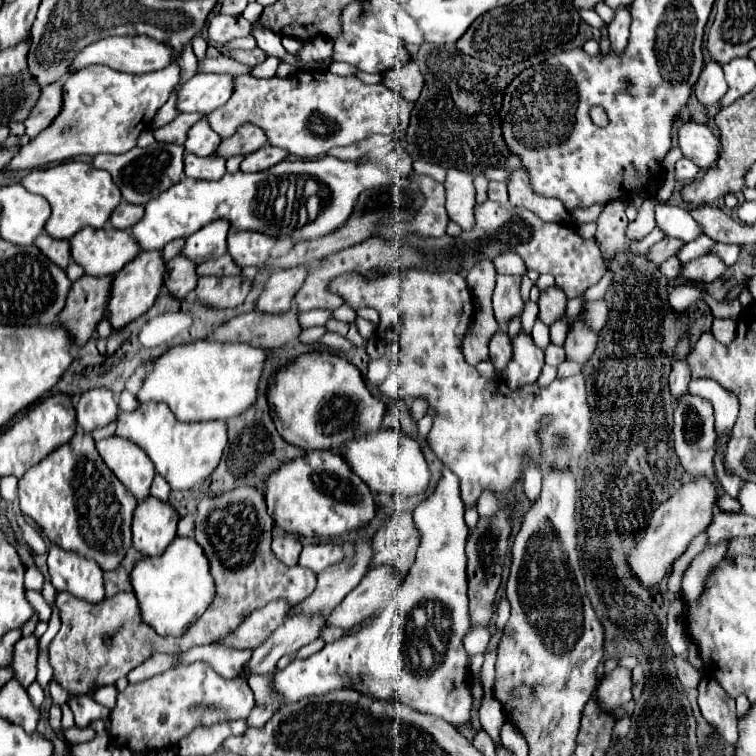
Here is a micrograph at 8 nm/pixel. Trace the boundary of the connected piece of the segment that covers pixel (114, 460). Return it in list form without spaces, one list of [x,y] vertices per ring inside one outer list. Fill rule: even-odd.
[[[120,436],[104,438],[96,442],[96,448],[108,468],[134,494],[134,498],[138,502],[144,500],[150,492],[150,484],[156,474],[154,464],[144,454],[144,450]]]

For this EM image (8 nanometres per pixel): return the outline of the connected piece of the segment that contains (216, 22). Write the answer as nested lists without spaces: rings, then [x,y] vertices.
[[[218,14],[208,22],[208,38],[212,42],[226,44],[234,38],[246,38],[250,34],[252,26],[246,18],[242,16],[224,16]]]

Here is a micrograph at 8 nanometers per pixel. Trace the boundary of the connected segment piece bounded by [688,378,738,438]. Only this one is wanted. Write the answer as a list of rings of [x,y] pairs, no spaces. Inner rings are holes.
[[[696,378],[690,382],[688,390],[692,394],[708,400],[714,406],[718,438],[732,434],[732,426],[734,426],[736,416],[738,416],[738,398],[732,392],[724,390],[712,378]]]

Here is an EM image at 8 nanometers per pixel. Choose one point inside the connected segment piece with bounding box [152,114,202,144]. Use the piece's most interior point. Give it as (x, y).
(177, 131)

